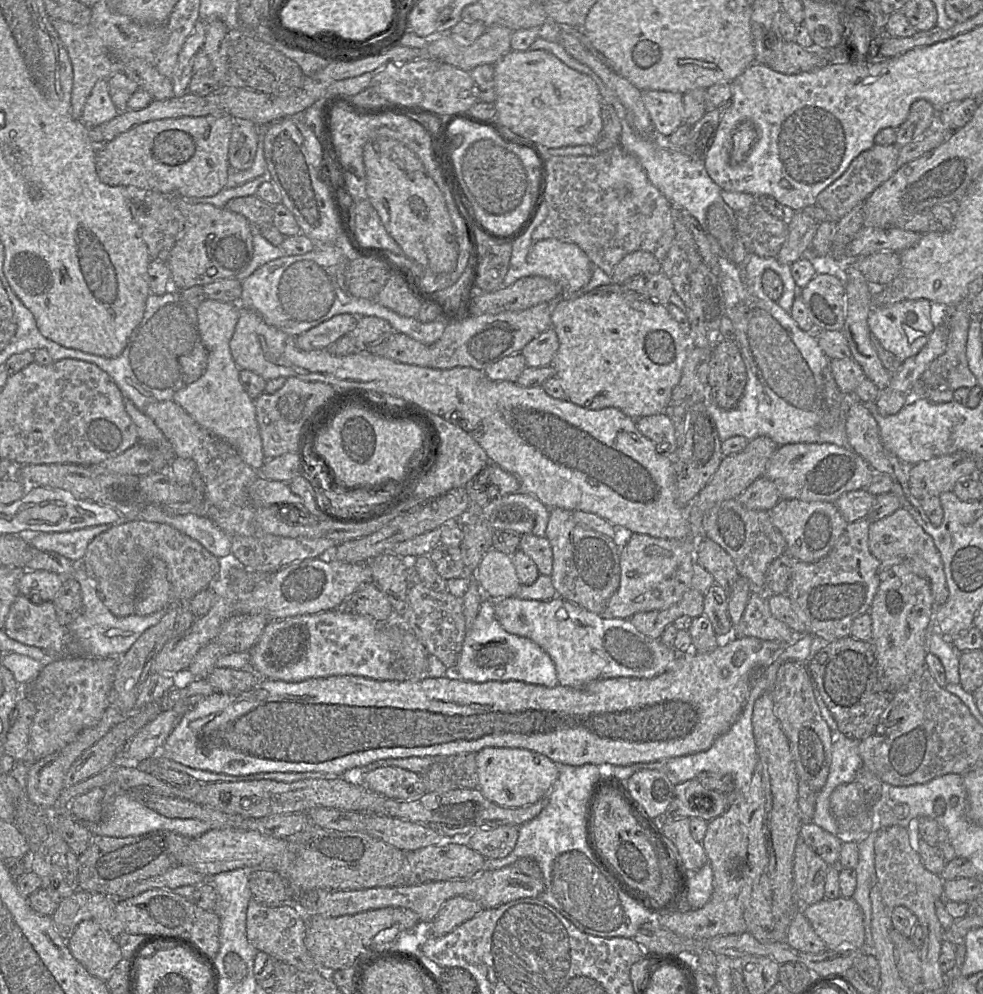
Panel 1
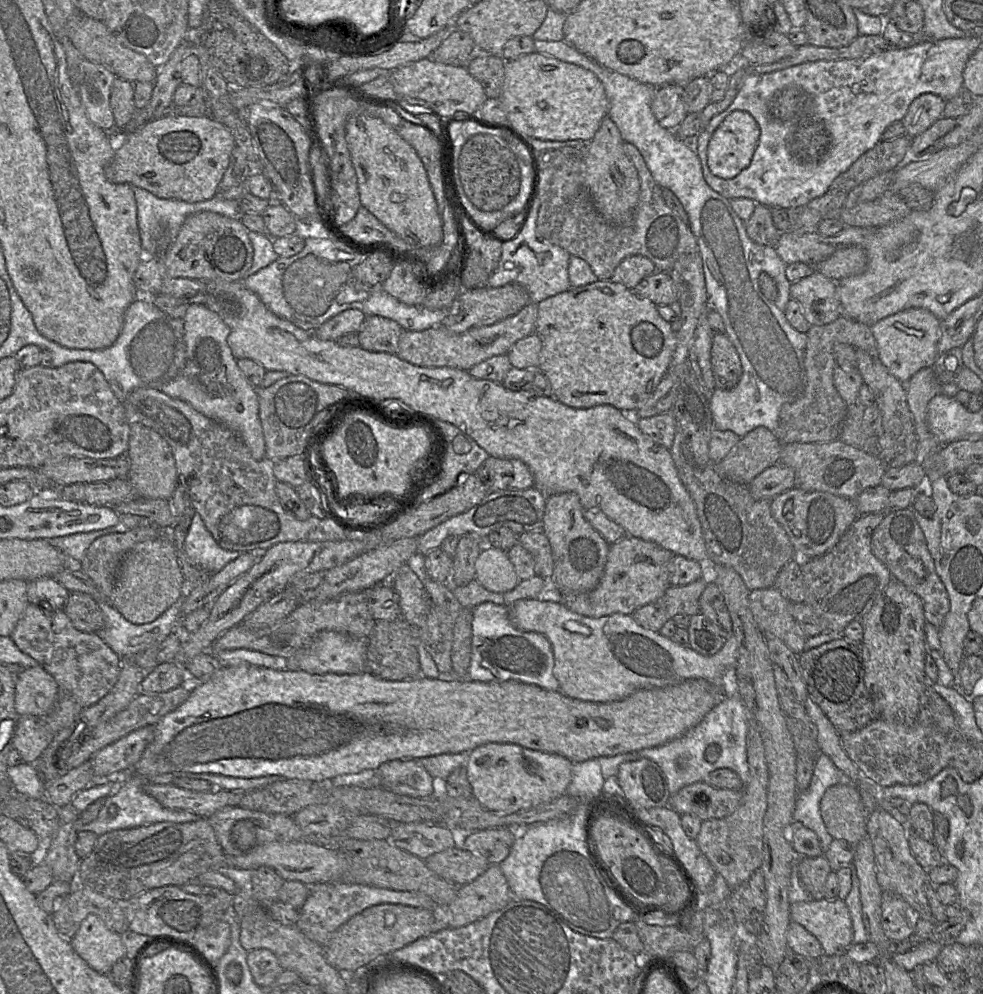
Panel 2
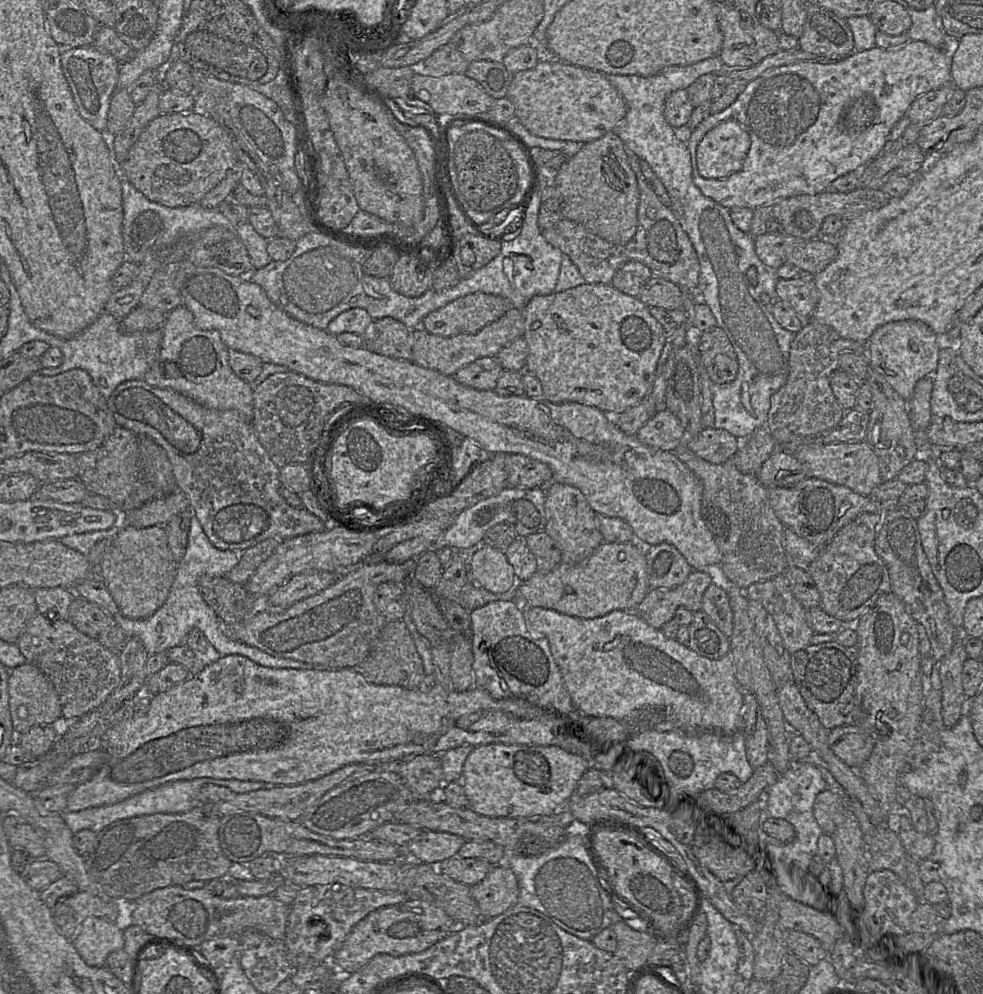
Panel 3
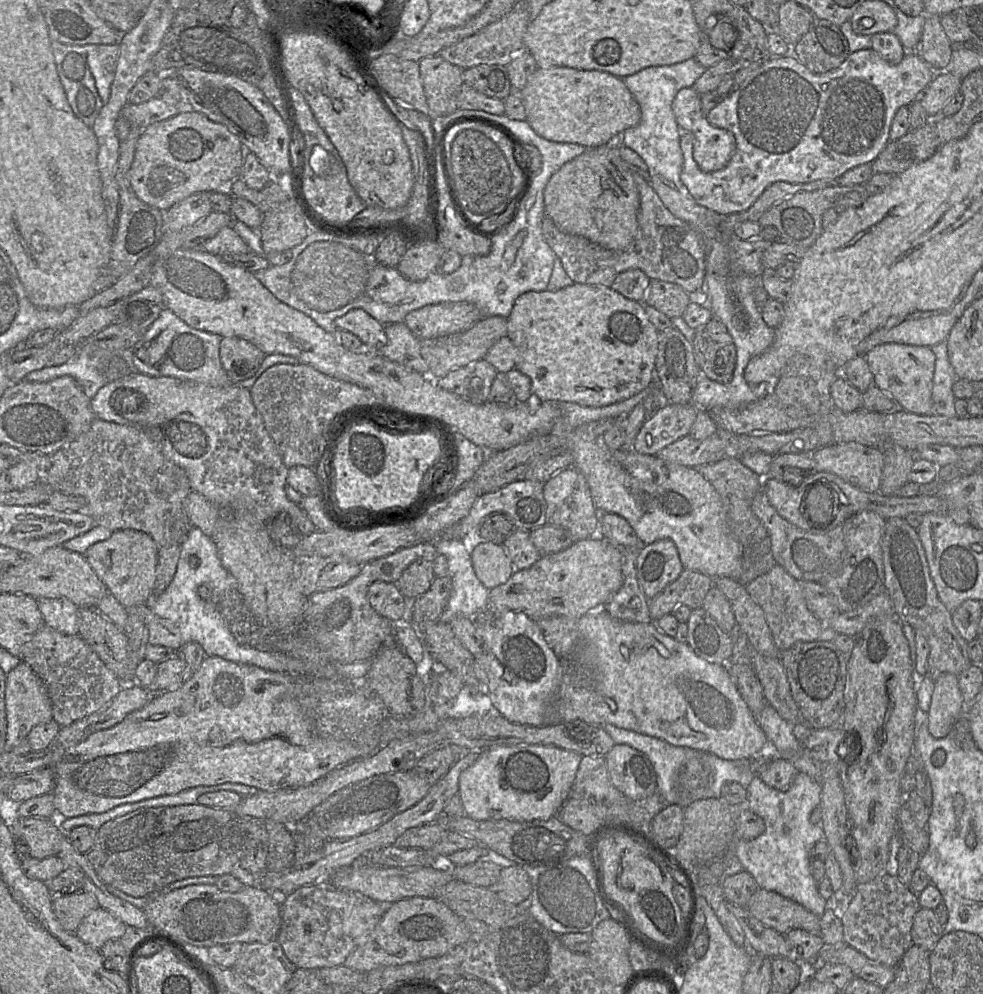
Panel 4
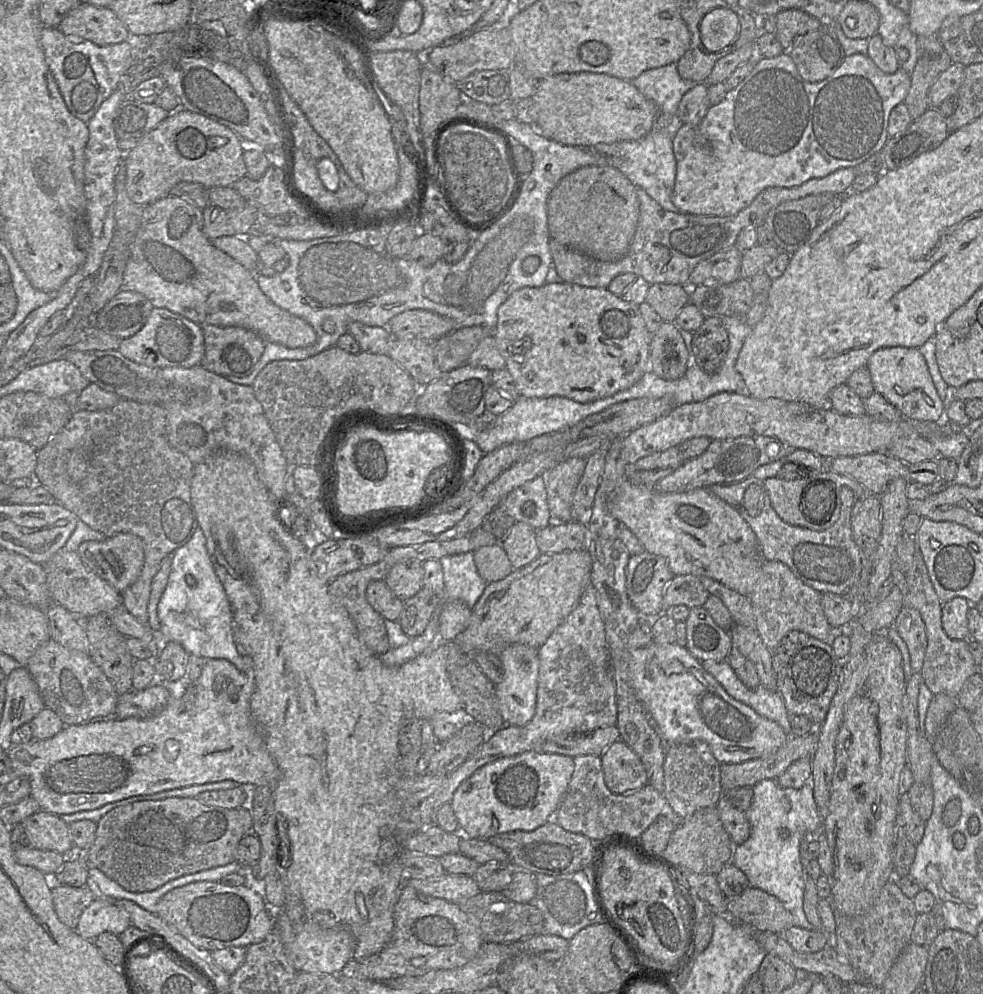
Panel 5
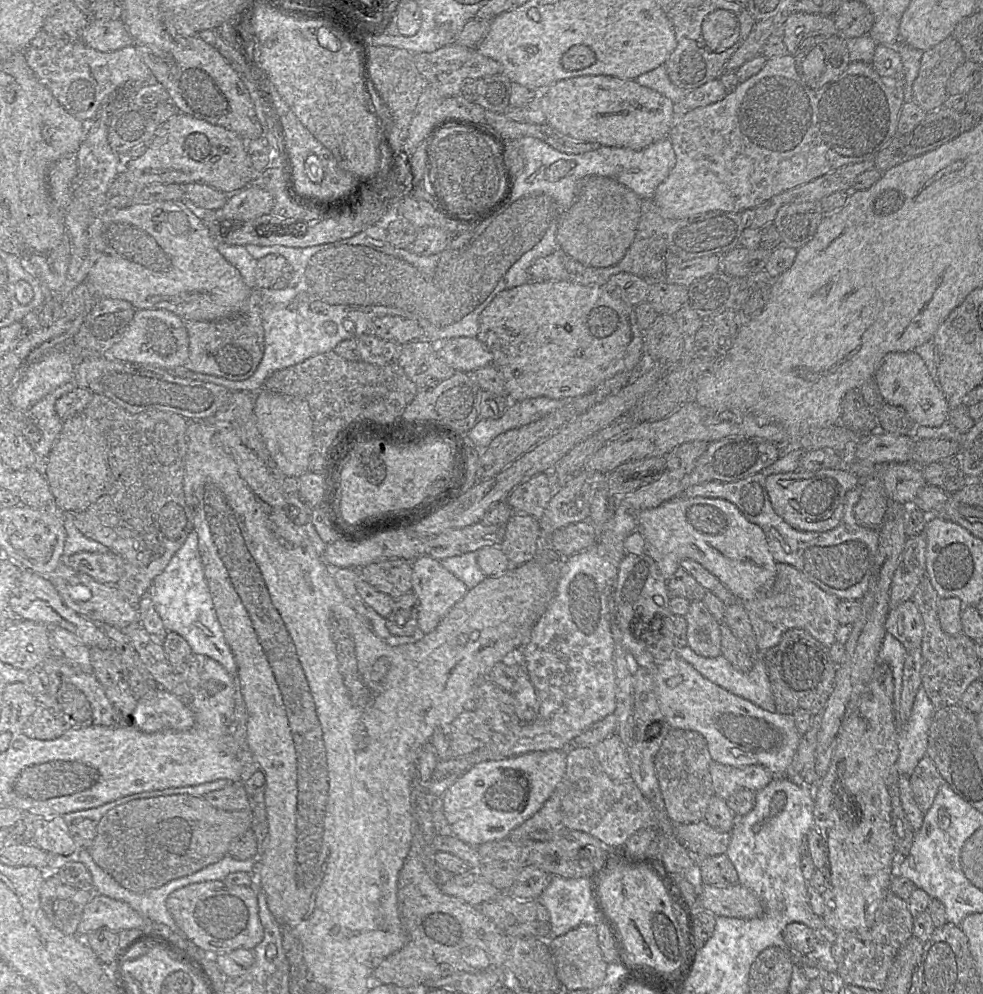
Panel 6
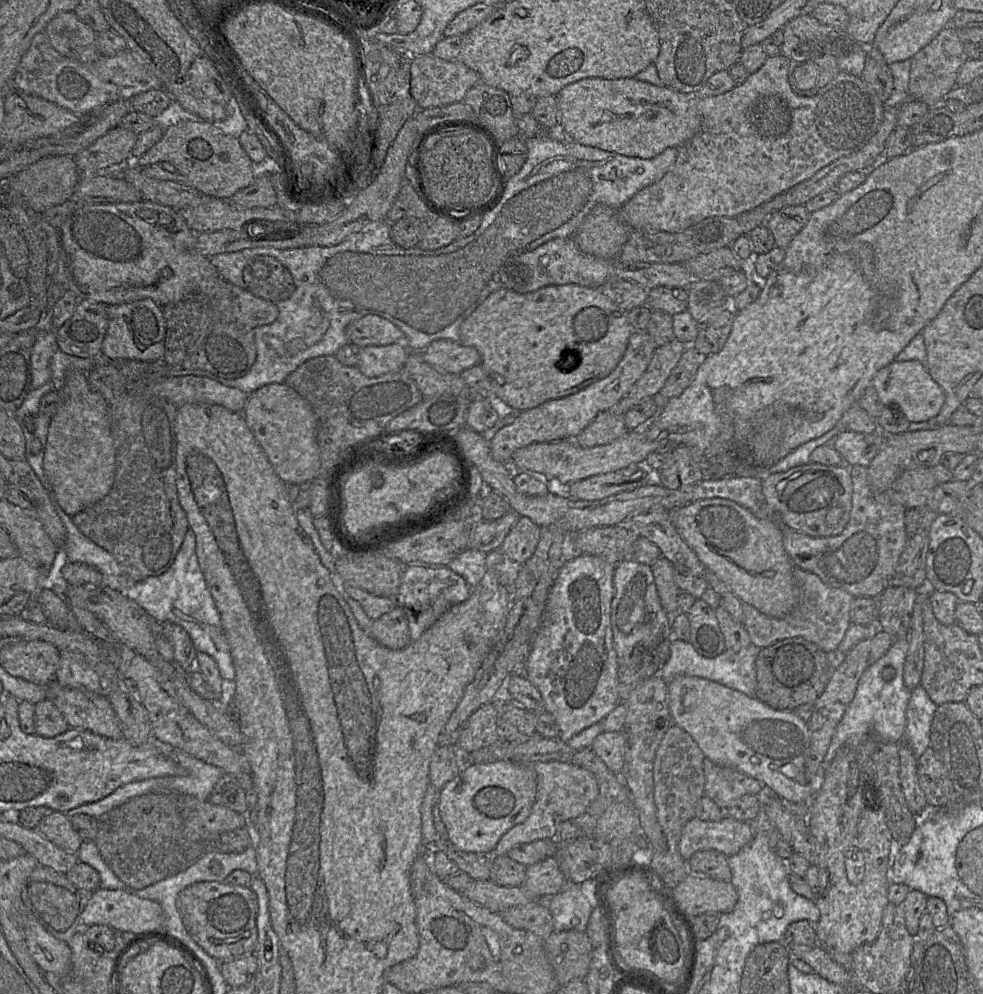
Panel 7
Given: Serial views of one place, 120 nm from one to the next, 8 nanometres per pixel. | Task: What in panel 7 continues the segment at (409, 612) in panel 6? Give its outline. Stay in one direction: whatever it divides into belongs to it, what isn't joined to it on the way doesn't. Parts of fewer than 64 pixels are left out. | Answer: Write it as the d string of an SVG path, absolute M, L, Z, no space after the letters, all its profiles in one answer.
M396 605L390 612L373 620L369 634L382 646L400 650L410 642L408 619L405 611Z

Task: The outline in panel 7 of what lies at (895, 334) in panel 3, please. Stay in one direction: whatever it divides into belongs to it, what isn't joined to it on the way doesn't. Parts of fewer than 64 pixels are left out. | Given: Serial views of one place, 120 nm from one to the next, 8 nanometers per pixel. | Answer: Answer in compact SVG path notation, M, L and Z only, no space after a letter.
M894 360L876 373L872 386L884 406L898 406L910 422L925 422L935 418L945 402L943 388L918 360Z

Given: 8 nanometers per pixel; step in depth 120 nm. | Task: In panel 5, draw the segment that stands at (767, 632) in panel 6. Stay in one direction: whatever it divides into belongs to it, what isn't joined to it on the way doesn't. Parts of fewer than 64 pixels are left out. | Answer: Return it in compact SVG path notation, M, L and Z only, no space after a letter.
M764 561L761 574L747 597L753 608L755 628L765 646L773 650L791 631L804 632L825 642L831 626L822 607L822 594L804 584L786 564Z

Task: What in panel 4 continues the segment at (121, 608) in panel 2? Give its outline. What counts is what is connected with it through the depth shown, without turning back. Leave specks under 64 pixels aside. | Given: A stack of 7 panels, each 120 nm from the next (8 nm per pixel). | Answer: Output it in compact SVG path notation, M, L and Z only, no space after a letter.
M120 529L113 531L106 540L90 546L84 553L98 578L125 608L149 604L153 598L159 548L153 538L139 530Z

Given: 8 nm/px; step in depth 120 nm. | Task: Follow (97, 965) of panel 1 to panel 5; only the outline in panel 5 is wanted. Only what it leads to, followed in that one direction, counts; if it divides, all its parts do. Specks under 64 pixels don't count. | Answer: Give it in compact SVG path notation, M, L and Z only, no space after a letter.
M95 898L81 913L76 931L84 939L93 941L103 932L116 936L124 932L131 921L128 914L118 907L115 900Z

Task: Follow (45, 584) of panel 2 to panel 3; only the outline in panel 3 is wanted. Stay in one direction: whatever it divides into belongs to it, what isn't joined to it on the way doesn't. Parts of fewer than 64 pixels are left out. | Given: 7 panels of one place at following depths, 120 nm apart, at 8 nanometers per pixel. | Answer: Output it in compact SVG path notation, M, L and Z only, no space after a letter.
M62 587L39 588L33 591L38 613L51 620L69 620L69 606L76 594Z

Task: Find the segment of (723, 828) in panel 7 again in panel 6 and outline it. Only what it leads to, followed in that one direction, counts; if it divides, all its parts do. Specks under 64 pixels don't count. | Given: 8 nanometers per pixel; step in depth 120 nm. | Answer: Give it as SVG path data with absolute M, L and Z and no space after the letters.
M704 820L674 824L674 835L684 848L701 857L725 854L731 840L730 832L718 831Z

